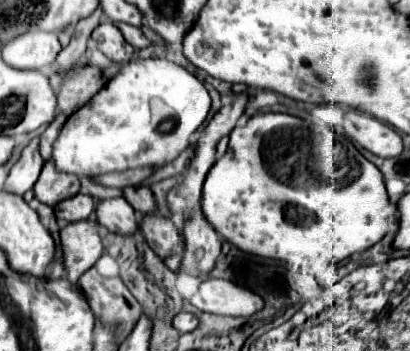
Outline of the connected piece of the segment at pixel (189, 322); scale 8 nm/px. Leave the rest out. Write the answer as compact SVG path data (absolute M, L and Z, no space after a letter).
M180 312L174 320L174 326L180 330L180 332L192 332L194 328L198 328L200 320L196 316L192 316L190 312Z

